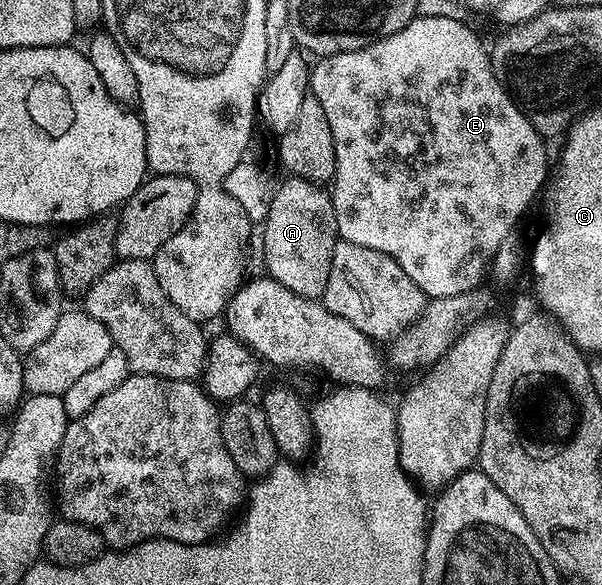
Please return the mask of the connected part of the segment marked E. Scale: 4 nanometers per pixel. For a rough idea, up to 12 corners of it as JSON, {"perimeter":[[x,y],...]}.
{"perimeter":[[472,24],[314,60],[338,238],[429,299],[551,173]]}

